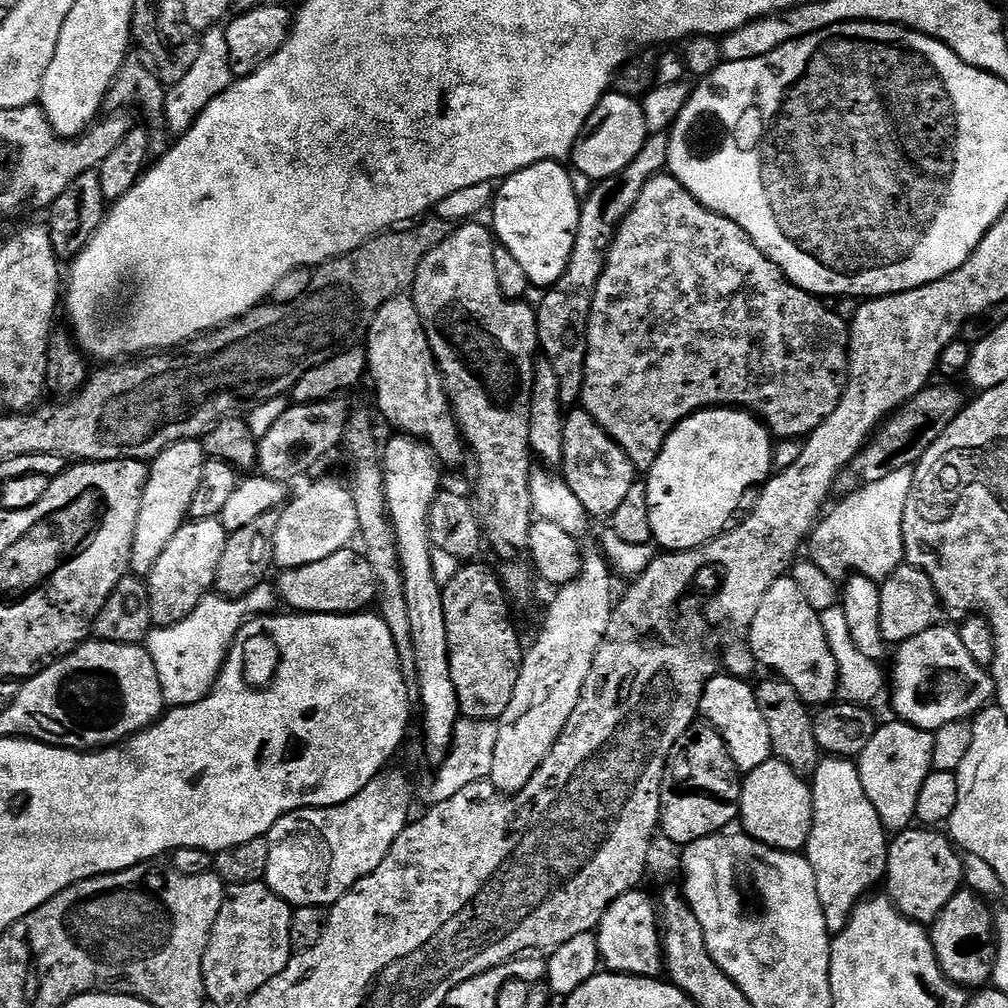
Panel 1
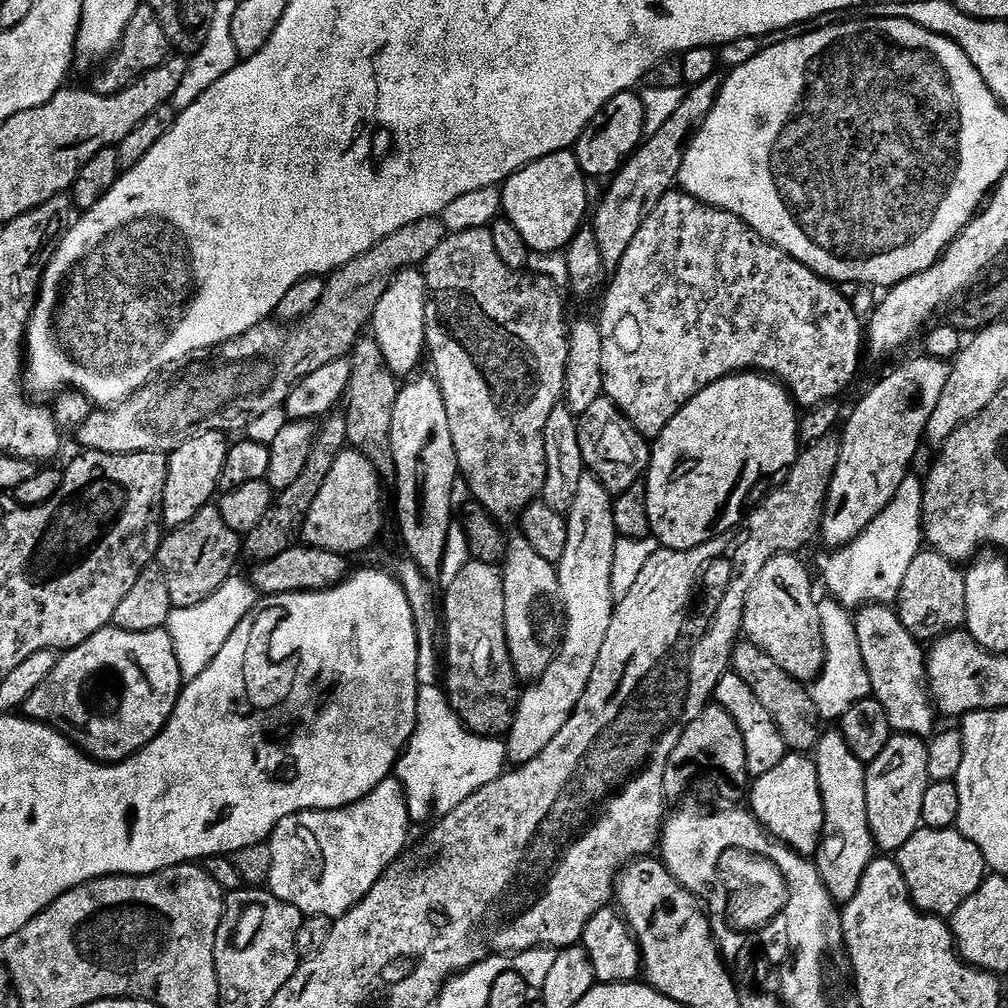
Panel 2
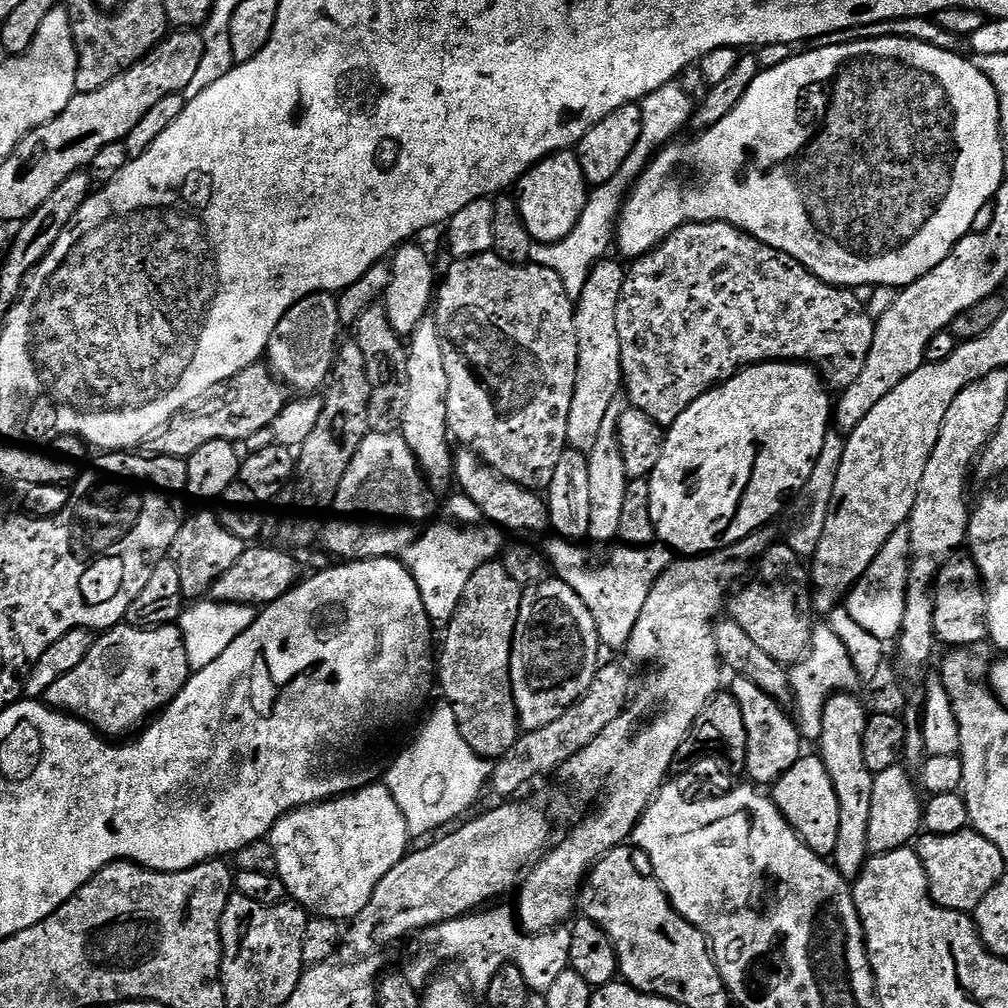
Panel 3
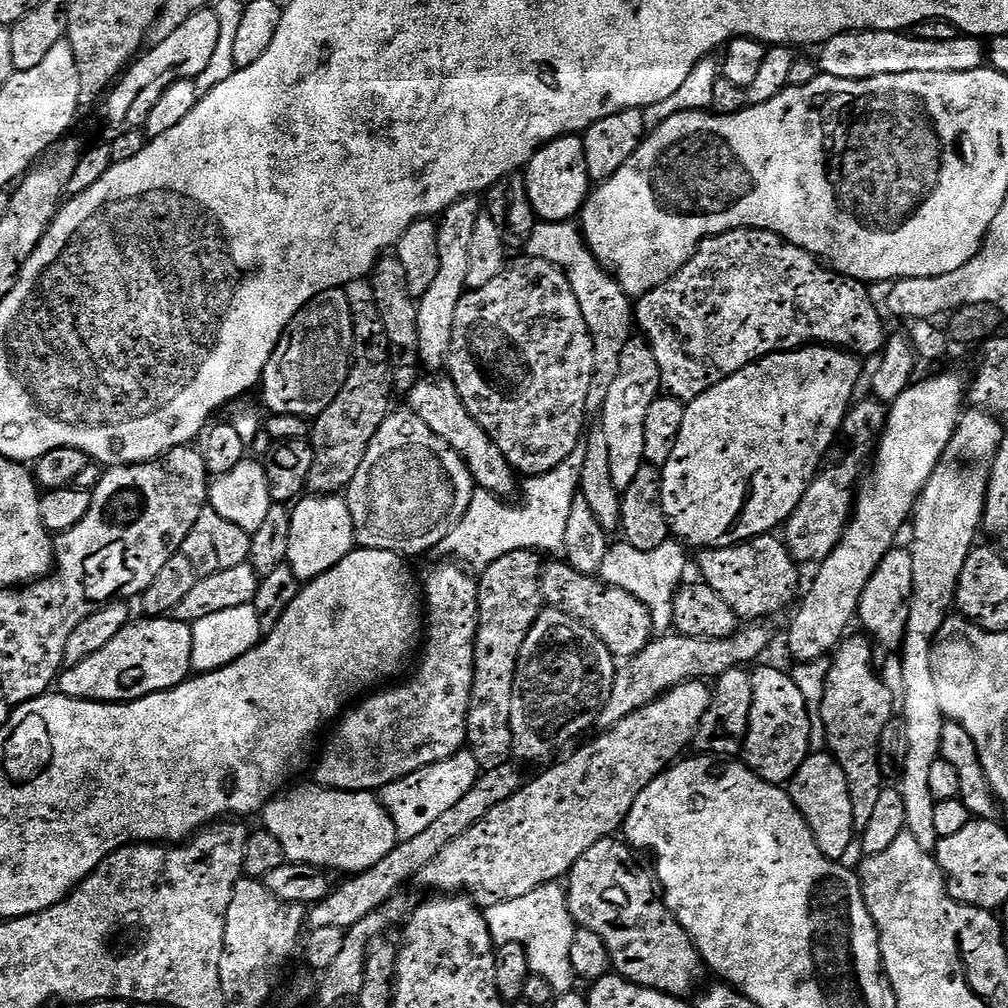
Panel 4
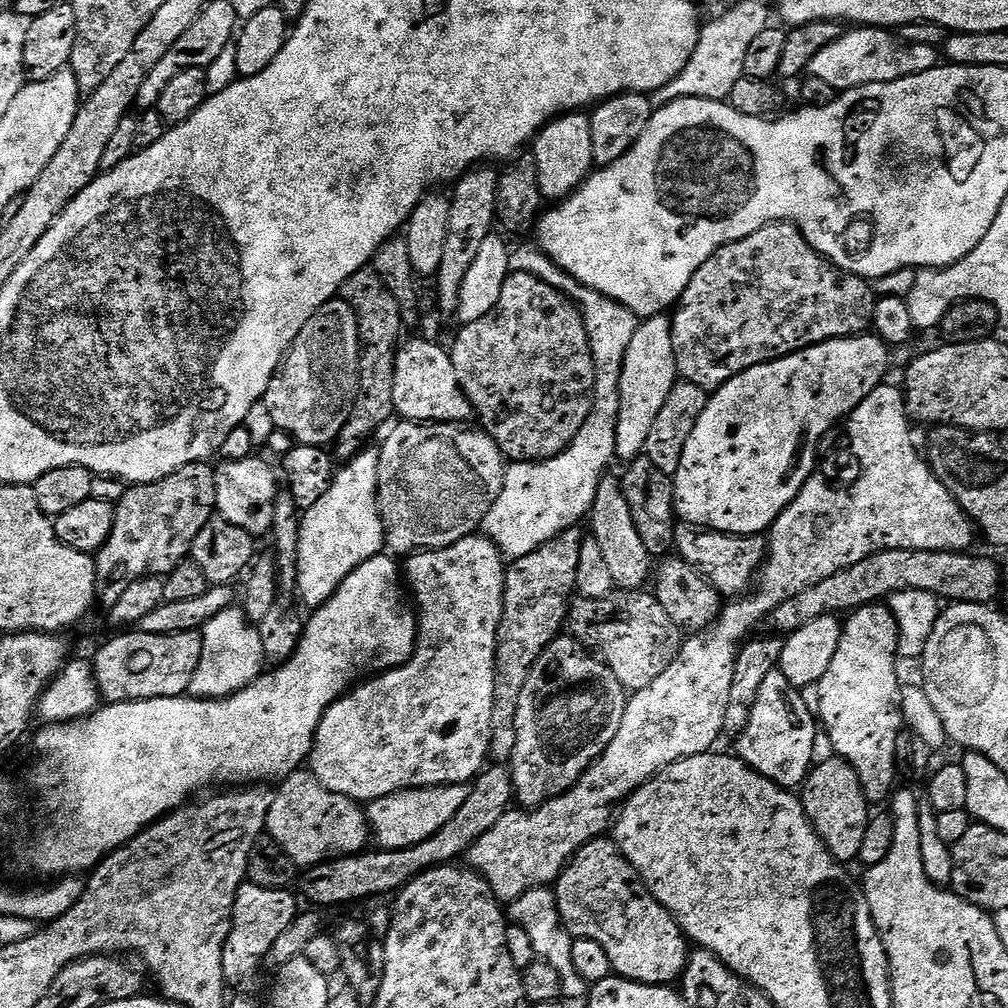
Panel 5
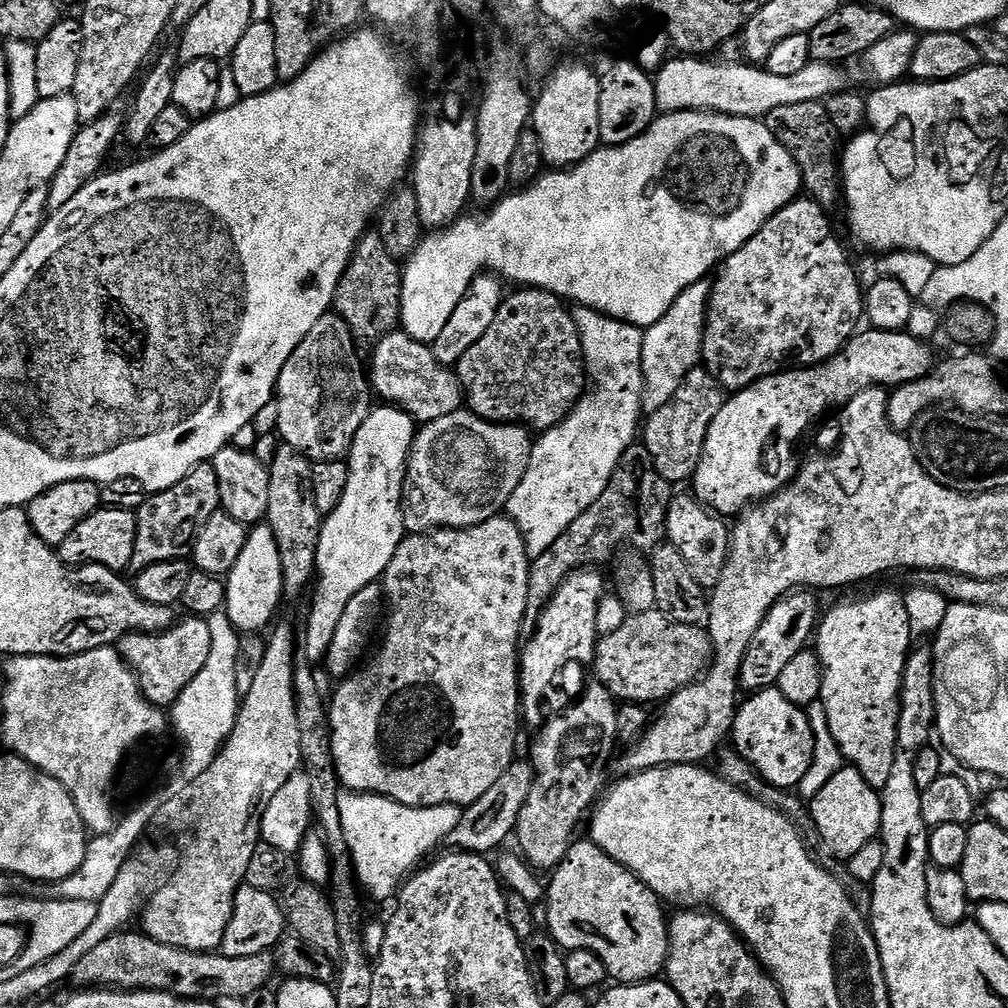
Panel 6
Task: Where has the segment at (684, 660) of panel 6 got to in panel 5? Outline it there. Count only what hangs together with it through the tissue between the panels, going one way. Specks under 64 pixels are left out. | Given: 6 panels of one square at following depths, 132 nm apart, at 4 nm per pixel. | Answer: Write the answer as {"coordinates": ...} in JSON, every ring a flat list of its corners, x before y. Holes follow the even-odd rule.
{"coordinates":[[646,590,617,591,603,599,577,597,569,605,566,622,569,633,603,660,628,692,650,686,669,668,684,641,683,631]]}

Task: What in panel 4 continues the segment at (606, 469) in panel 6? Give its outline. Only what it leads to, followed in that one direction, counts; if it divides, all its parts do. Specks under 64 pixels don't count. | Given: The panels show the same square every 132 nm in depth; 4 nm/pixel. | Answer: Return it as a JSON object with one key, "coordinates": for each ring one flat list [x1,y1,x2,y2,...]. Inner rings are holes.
{"coordinates":[[549,220,537,222,526,252,558,266,566,274,570,290,574,290,574,298,578,298,578,306,582,306,582,318,586,320,596,351,596,377,592,379,591,399,602,402,610,390,610,382,614,382,618,374,622,350,634,336,634,304,616,277,594,258,584,240,583,231,574,225,572,222,559,224],[573,454,569,460,562,462,554,470,539,476,539,483,544,484,544,488,526,489,524,501,513,508,508,505,511,503,505,502,501,497,477,490,462,519,441,542,439,555,444,555,444,558,455,558,465,565,487,566,511,552,545,554,544,552,552,552,555,548,556,551,563,549,566,518,570,518,572,504,578,499,580,469,584,459,583,455]]}

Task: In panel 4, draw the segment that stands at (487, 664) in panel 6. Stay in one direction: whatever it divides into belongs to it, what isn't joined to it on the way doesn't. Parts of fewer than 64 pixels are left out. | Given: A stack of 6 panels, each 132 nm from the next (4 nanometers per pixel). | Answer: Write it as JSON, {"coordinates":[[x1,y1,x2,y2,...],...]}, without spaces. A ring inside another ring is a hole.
{"coordinates":[[444,562,444,565,442,565,441,568,434,569,433,572,429,574,428,581,422,584,422,596,426,601,426,639,422,644,422,652,424,648,424,661,421,662,420,669,416,672,416,677,414,677,413,680,406,681,405,684,398,685,397,688,385,687,383,690,380,690,385,690,385,692,377,691,375,694,372,694,377,694,377,696,369,695,367,698,364,698,369,698,369,700,361,699,359,703,349,707,347,711,343,713,342,719,335,725,335,727,337,726,336,733,333,734,332,741,325,746,324,753,320,756,320,765,316,768,315,783,319,785,319,787,337,788,340,792,375,793,377,790,386,787,386,785,398,782,402,778,406,778,426,766,437,764,451,756,457,756,465,745,467,745,468,709,472,707,472,685,476,679,476,626,480,619,480,597,478,595,477,581,473,579,473,577,471,580,463,570,465,571,459,563]]}

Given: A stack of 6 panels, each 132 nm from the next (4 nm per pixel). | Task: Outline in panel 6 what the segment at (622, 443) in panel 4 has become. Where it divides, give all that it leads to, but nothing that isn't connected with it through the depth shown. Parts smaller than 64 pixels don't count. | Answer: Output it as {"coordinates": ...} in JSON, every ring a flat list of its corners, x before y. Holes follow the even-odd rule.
{"coordinates":[[707,279,690,286,670,306,661,320,644,333,642,342,642,374,644,375,644,412,651,414,666,406,682,386,682,382,701,363,704,351,704,322,708,314,710,284]]}

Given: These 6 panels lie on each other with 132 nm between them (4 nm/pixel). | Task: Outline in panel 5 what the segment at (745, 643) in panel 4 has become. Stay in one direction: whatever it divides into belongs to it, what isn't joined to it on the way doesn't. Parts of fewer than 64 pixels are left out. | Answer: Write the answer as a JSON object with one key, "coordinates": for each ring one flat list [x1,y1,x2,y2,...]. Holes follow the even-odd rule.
{"coordinates":[[901,548,890,551,882,551,876,552,874,555,871,555,870,558,863,559,862,562,856,563,852,567,843,568,838,574,831,575,830,578,824,579,820,583,812,584,804,591,800,591,798,594,794,596,792,599,788,599,786,602,782,603,780,606,776,607,772,612,772,615,769,616,769,623,773,623,775,628,773,628,777,633,780,634,791,634,793,632,797,632,797,630,801,629,802,626,806,626,807,622,812,622,814,618,822,617,824,615,837,615,841,614,840,612,844,612,843,614,856,611,857,608,863,608,868,604,879,603,884,599,887,599,889,596,896,592,901,592,906,589,914,589,914,590,922,590,923,592,934,592,935,595,942,600,948,602,957,602,957,603,969,603,969,604,983,604,989,605,993,603,992,600,997,596,998,590,1000,588,1000,570,997,564,988,559,988,558,976,558,972,556,973,554,969,553,955,553,955,552,930,552,930,551,904,551]]}

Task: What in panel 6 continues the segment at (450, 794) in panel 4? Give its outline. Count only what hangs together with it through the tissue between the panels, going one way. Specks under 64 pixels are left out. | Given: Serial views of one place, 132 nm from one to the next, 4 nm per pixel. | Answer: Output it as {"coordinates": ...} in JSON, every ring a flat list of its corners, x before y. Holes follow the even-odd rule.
{"coordinates":[[345,791,343,795,337,795,335,799,341,814,342,830,345,831,352,867,355,868,355,879,365,891,368,889,384,900,388,899,391,894,393,897,401,881,421,867,422,858,434,851,440,843,443,845,447,841,448,835,461,822,464,811,463,807,458,804,439,804,429,808,418,808,398,803,397,800,391,800,389,796,357,794,349,791]]}

